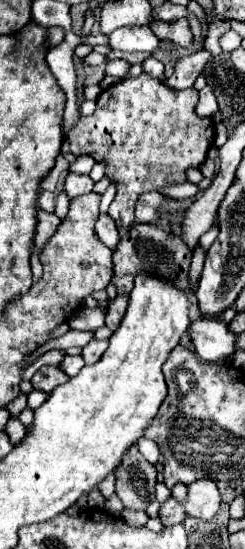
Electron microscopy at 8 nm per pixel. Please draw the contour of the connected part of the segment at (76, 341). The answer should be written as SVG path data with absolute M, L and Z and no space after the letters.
M70 329L63 336L49 340L47 343L43 344L43 346L37 348L32 353L29 360L23 364L23 368L27 368L32 363L34 363L37 357L42 355L43 352L47 352L52 349L65 350L69 347L84 347L90 340L93 339L93 337L93 331L73 331Z

